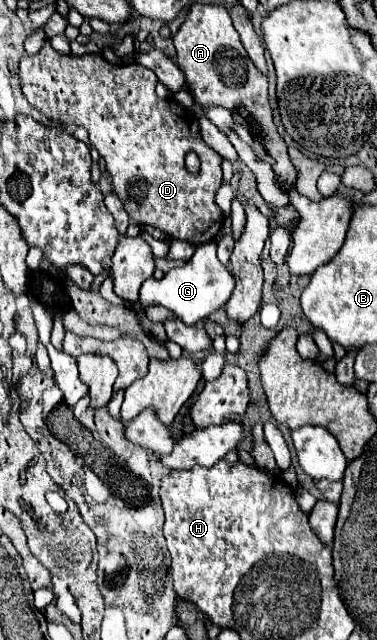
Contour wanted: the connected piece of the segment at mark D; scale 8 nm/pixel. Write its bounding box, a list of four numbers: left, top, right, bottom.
[19,41,225,245]

